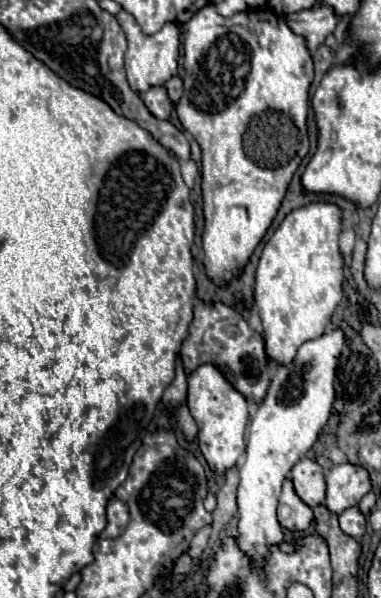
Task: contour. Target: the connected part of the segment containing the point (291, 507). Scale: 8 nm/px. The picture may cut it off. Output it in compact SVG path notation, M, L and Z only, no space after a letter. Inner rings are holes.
M286 479L282 485L282 495L280 495L280 503L278 503L280 525L296 535L304 535L310 531L312 519L314 519L312 509L308 505L304 505L300 501L300 497L296 497L296 493L292 489L292 481Z

